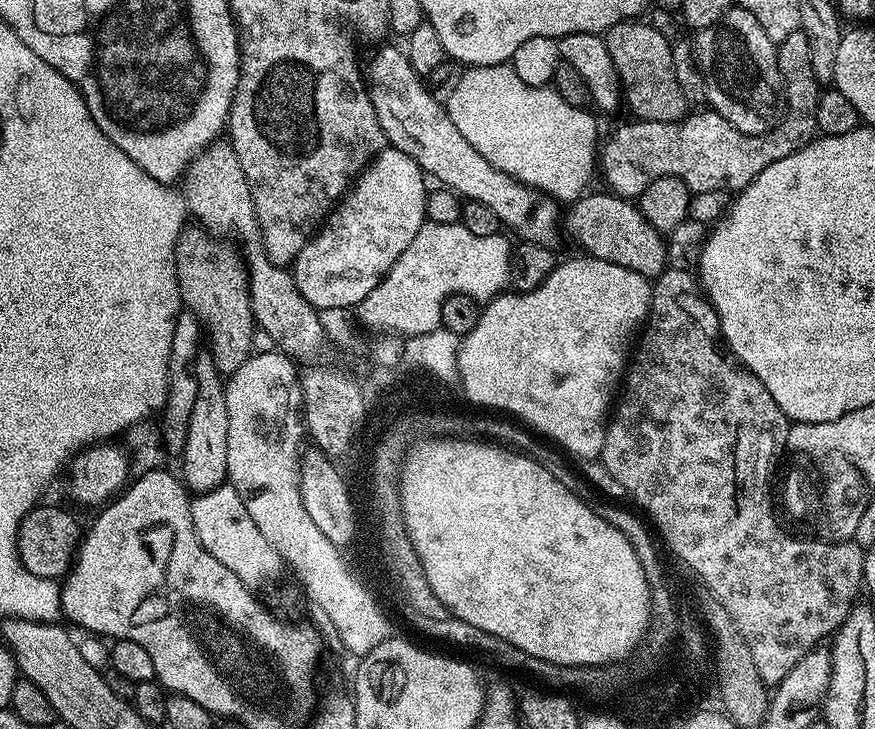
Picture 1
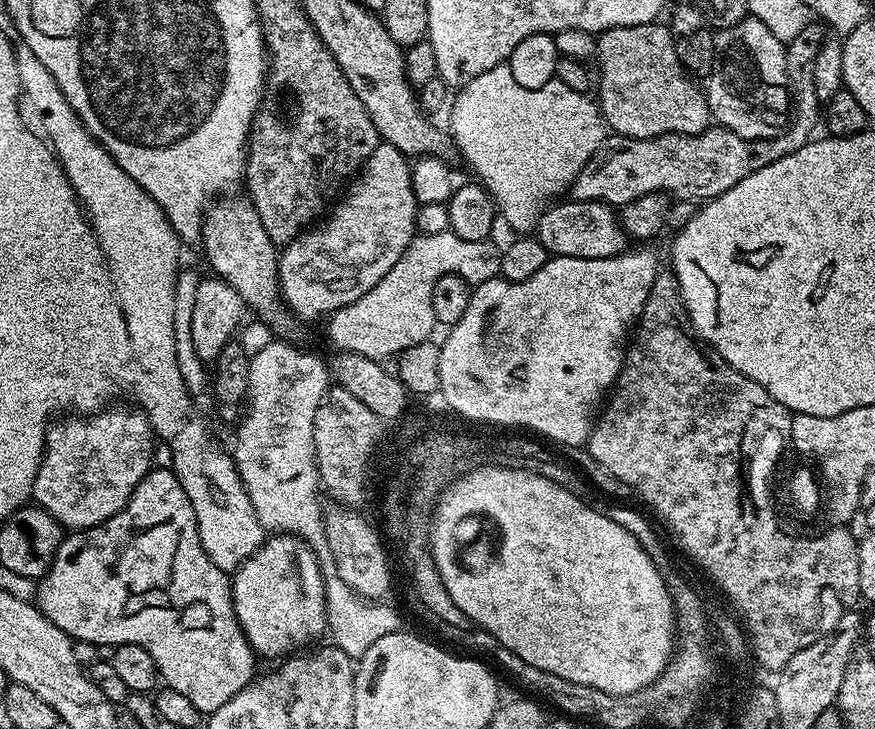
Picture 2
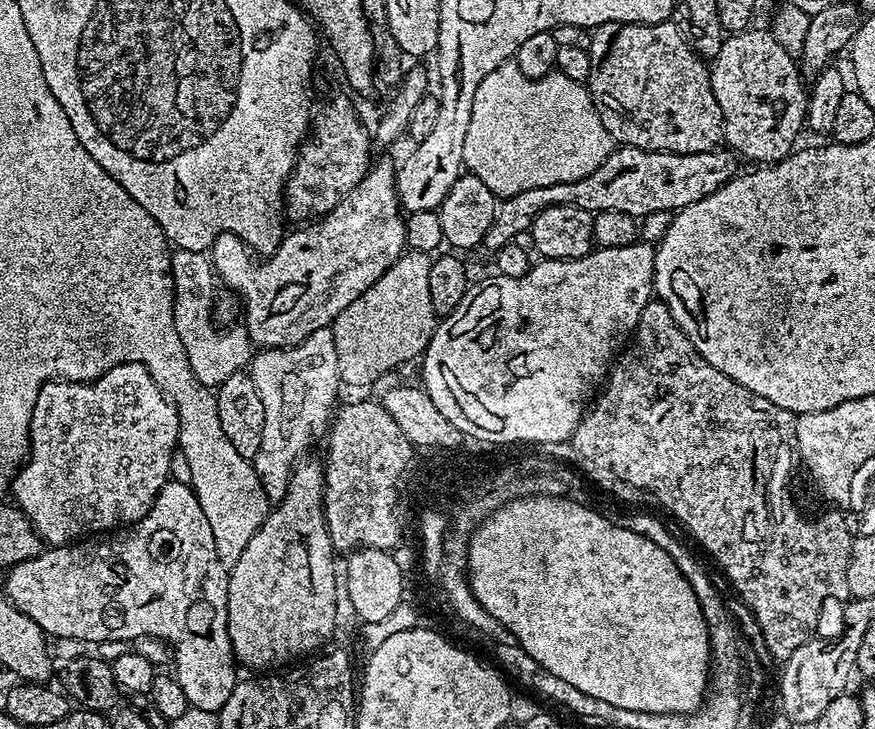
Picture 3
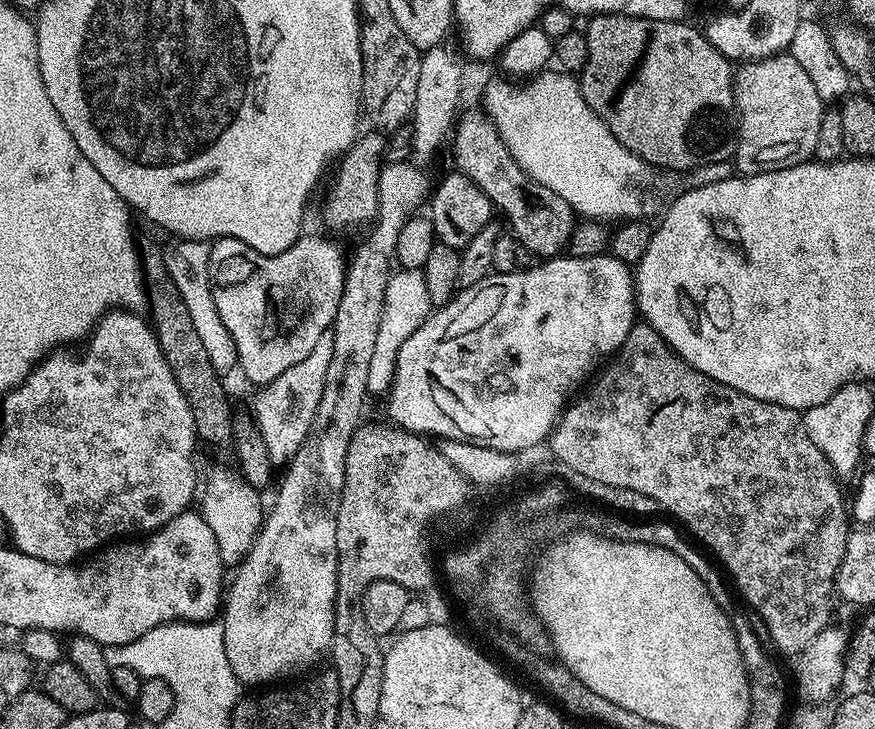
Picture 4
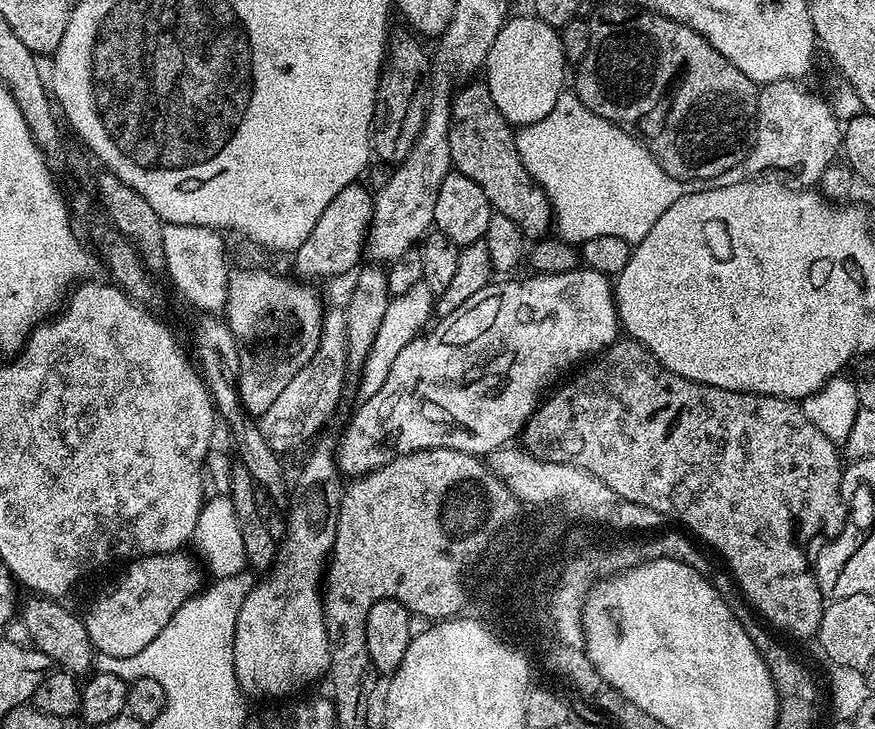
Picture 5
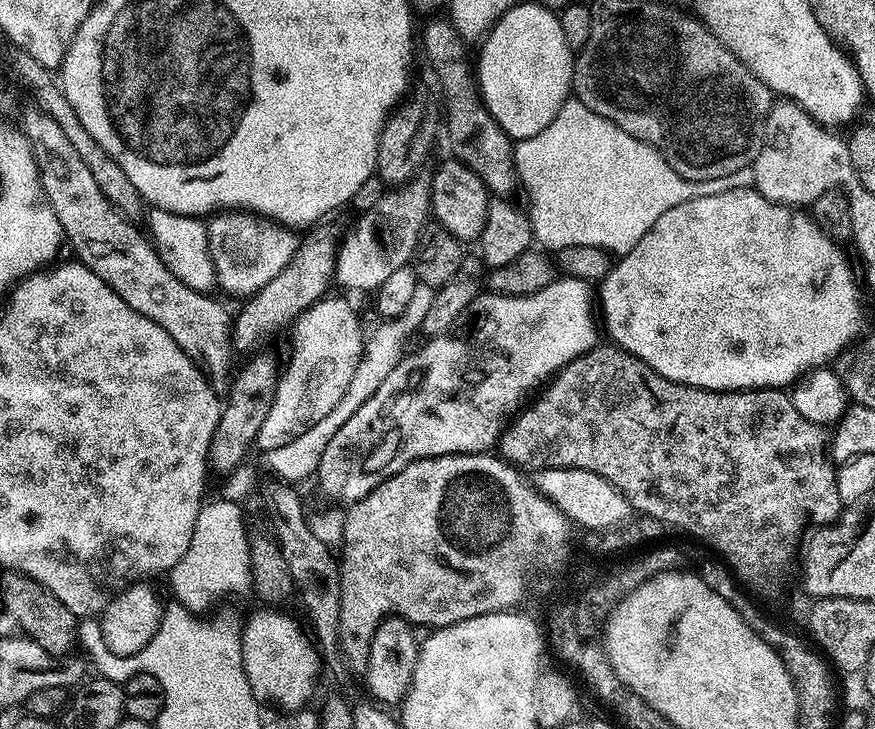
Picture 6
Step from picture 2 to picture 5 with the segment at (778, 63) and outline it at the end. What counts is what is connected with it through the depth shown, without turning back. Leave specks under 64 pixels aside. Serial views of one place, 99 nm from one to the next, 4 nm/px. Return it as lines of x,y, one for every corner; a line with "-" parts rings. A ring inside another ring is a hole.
779,80
759,89
754,141
747,153
746,164
756,174
796,172
801,185
812,186
841,151
842,124
836,119
832,105
825,97
823,100
807,92
802,85
795,80

